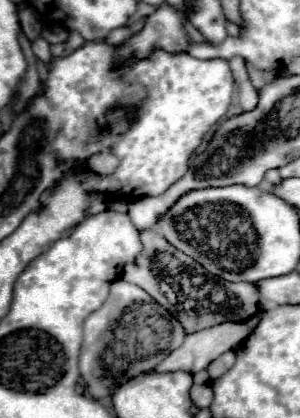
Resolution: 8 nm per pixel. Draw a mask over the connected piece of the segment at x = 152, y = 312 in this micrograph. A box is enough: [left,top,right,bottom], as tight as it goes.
[80,280,186,398]

